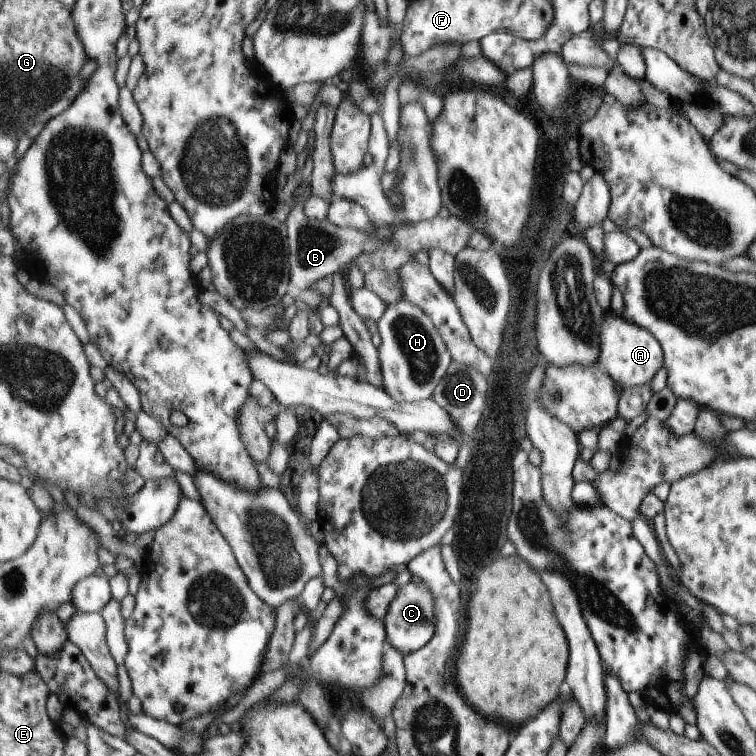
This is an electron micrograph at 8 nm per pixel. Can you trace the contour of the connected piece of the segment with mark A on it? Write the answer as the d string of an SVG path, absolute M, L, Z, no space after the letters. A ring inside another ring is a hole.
M611 310L606 312L603 316L602 356L599 358L599 363L618 384L625 386L626 389L652 382L659 370L664 368L665 360L662 343L651 334L650 330L625 320L625 316L621 313L615 314Z

